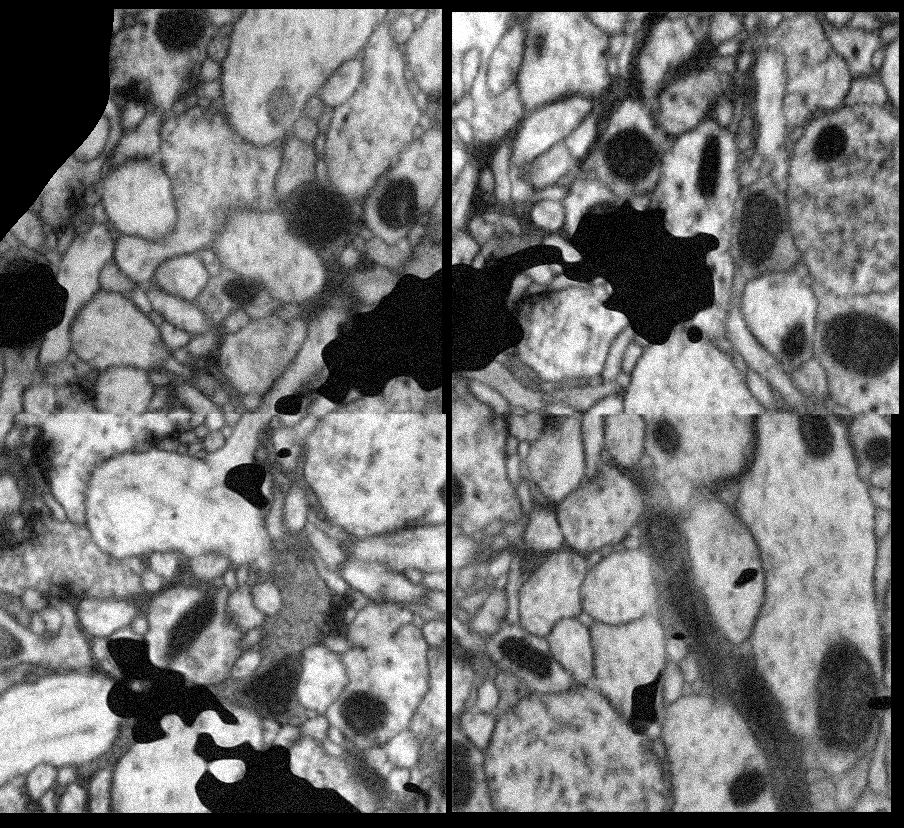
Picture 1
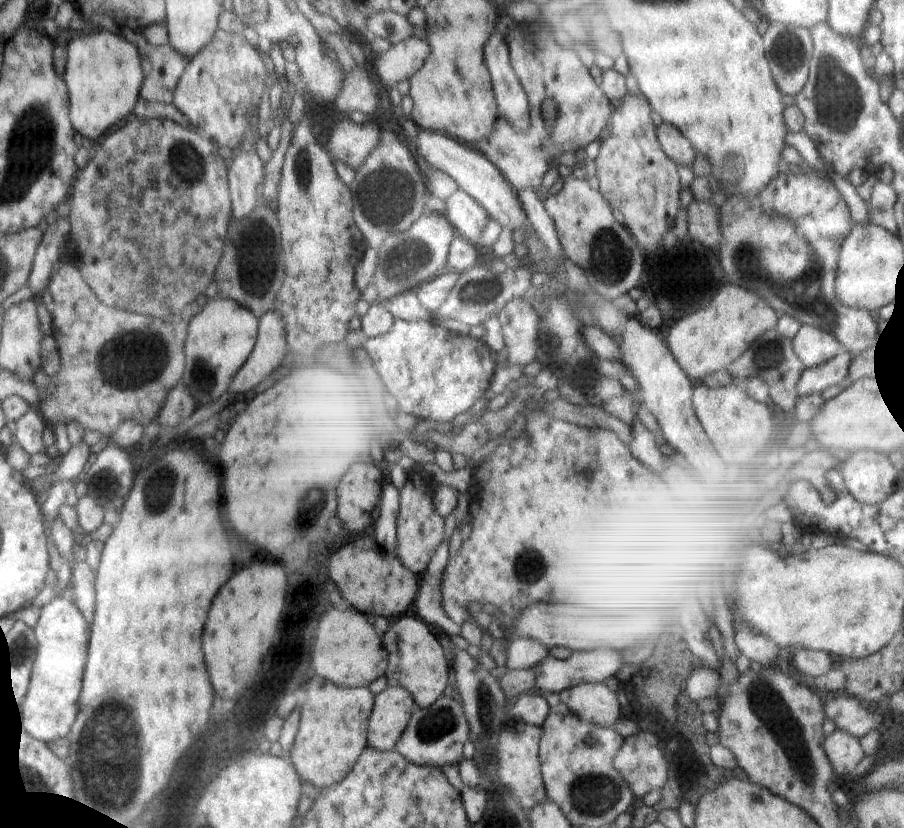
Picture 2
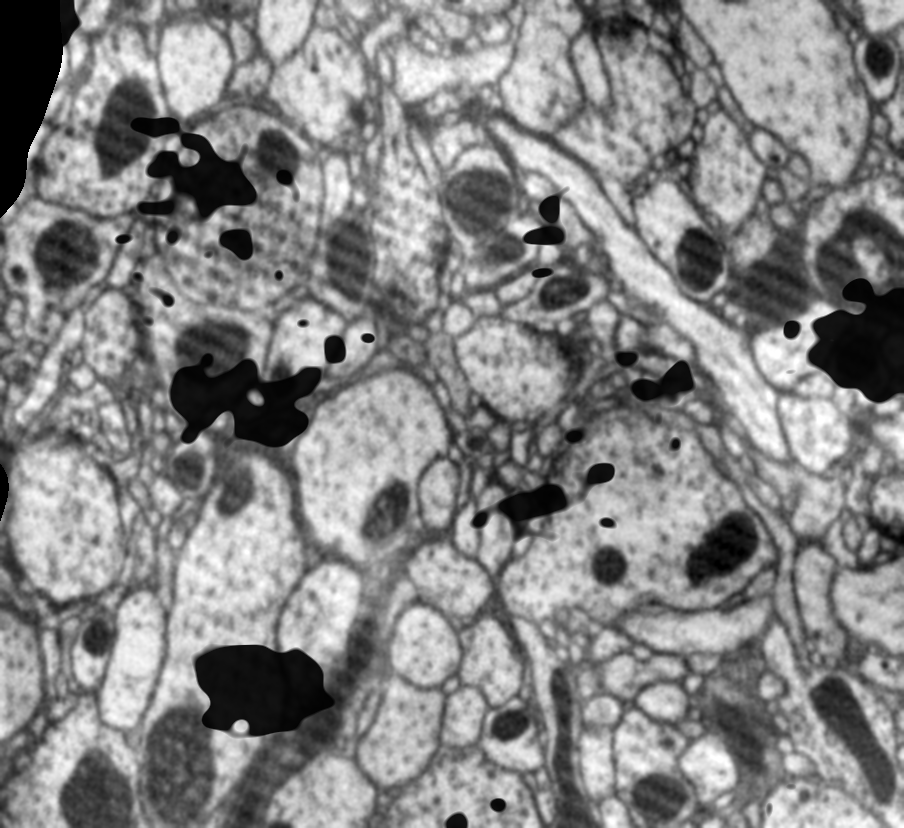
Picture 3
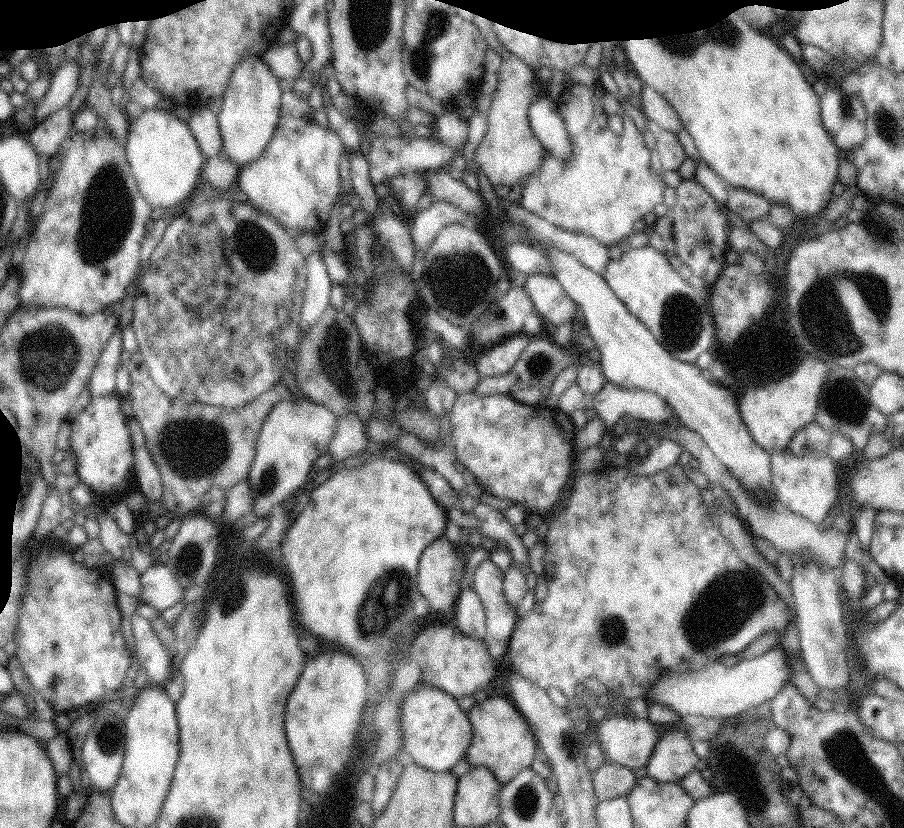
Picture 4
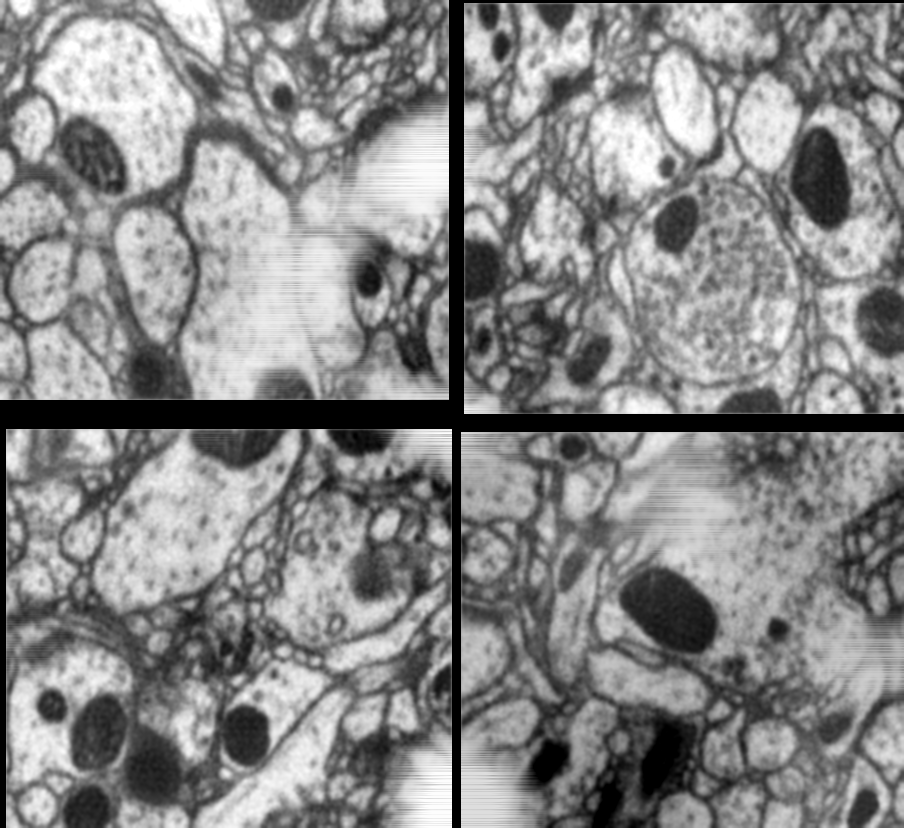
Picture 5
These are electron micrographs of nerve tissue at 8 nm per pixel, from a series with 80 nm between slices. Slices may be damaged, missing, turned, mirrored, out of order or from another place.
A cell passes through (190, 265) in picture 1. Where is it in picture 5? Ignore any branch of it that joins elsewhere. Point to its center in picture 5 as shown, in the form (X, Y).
(36, 806)

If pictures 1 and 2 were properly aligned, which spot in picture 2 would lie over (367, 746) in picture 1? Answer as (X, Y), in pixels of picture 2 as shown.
(592, 826)

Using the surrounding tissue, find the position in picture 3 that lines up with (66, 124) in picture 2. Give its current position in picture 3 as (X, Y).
(154, 112)

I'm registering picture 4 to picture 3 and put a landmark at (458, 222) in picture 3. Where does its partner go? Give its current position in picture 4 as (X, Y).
(436, 300)

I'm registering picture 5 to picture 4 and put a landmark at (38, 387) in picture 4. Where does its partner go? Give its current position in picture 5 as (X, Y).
(899, 357)

